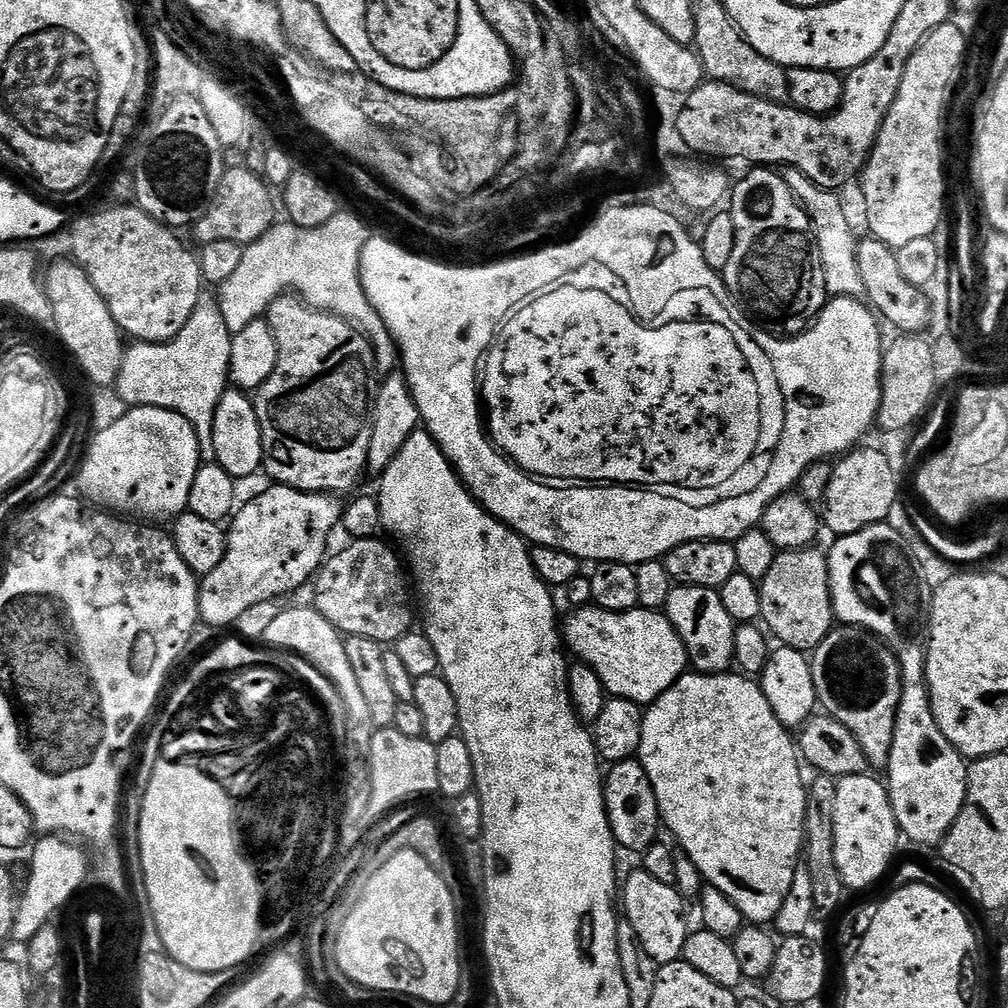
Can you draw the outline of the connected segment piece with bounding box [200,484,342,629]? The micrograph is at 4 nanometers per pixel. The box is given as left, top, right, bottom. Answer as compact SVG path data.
M284 484L271 487L258 493L249 504L239 505L230 520L232 529L226 532L226 554L200 584L200 618L213 629L242 619L251 608L275 596L305 587L326 559L328 535L341 523L339 495L300 492Z

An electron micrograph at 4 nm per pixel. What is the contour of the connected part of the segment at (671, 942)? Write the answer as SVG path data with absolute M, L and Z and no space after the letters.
M643 870L632 872L628 881L622 884L622 912L633 926L642 950L656 965L669 964L684 955L684 943L690 931L688 920L684 917L686 900L676 887L658 882Z

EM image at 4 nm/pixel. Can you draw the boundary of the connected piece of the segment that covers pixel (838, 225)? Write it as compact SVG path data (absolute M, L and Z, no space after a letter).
M785 167L782 175L812 222L816 255L820 258L822 274L826 278L826 290L829 297L849 296L852 299L861 299L864 296L864 287L856 265L856 245L858 240L857 237L852 237L852 224L848 221L848 212L844 209L843 202L836 197L839 195L835 191L819 188L817 184L810 182L810 178L806 178L806 174L799 172L797 168Z

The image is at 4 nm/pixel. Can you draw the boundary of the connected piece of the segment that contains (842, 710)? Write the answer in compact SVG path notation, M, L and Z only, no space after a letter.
M836 626L812 649L810 663L819 707L858 738L858 746L862 746L862 754L866 754L873 771L885 771L890 762L890 750L896 742L896 711L904 693L895 654L871 632Z

